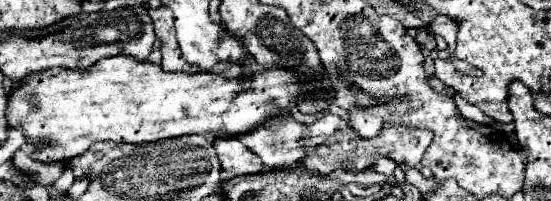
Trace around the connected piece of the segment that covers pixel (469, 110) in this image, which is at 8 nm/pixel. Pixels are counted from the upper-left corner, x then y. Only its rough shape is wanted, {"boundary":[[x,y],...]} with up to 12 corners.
{"boundary":[[456,92],[452,97],[464,118],[490,126],[494,121]]}

